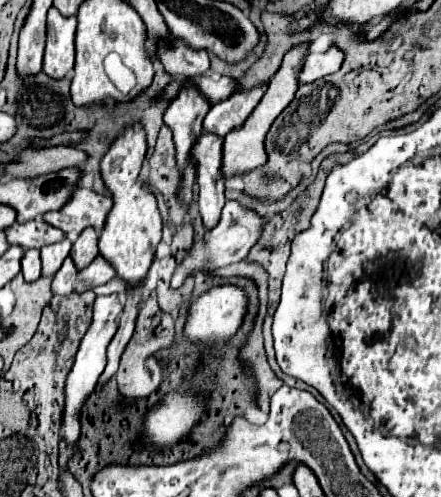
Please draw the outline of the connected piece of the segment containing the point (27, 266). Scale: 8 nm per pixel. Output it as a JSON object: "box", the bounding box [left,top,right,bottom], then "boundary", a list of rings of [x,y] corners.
{"box":[21,249,41,281],"boundary":[[[27,249],[23,253],[23,259],[21,259],[21,271],[23,271],[23,277],[25,281],[35,281],[41,277],[41,259],[39,259],[39,249]]]}

